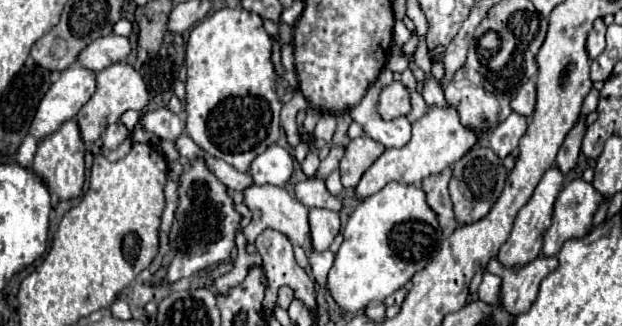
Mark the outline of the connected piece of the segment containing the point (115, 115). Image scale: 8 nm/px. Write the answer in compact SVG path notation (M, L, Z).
M125 61L115 63L111 67L105 67L103 71L97 73L95 81L97 81L97 91L93 93L93 97L77 113L77 125L79 125L79 131L81 131L81 139L85 143L97 141L101 137L101 133L107 129L109 123L119 121L123 111L127 111L127 109L143 111L147 101L149 101L147 89L145 89L145 83L143 83L141 75Z

